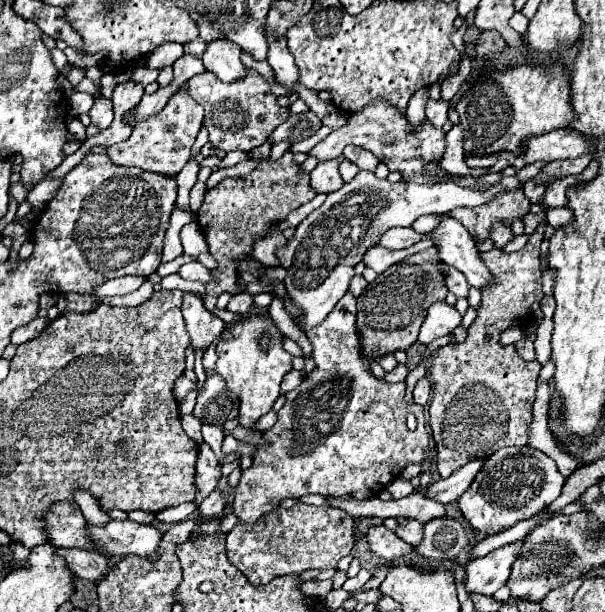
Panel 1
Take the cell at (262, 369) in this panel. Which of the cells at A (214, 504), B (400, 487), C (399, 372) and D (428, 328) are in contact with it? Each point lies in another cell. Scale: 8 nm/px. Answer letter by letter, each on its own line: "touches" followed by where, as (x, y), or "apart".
A: apart
B: apart
C: apart
D: apart

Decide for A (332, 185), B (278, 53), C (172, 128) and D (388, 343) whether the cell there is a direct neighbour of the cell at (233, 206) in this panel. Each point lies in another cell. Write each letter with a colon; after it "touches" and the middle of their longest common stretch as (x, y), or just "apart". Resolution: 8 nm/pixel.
A: touches (310, 186)
B: apart
C: apart
D: apart

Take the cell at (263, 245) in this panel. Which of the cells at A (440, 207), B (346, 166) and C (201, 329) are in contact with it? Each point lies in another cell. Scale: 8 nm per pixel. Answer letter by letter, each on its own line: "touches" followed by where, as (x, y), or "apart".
A: touches (275, 252)
B: apart
C: apart

